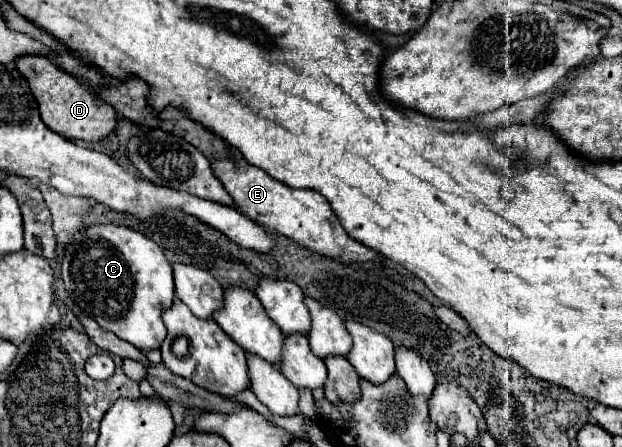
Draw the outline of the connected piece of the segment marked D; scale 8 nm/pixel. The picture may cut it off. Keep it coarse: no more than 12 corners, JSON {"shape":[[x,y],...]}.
{"shape":[[23,56],[41,120],[65,138],[99,142],[113,106],[47,58]]}

